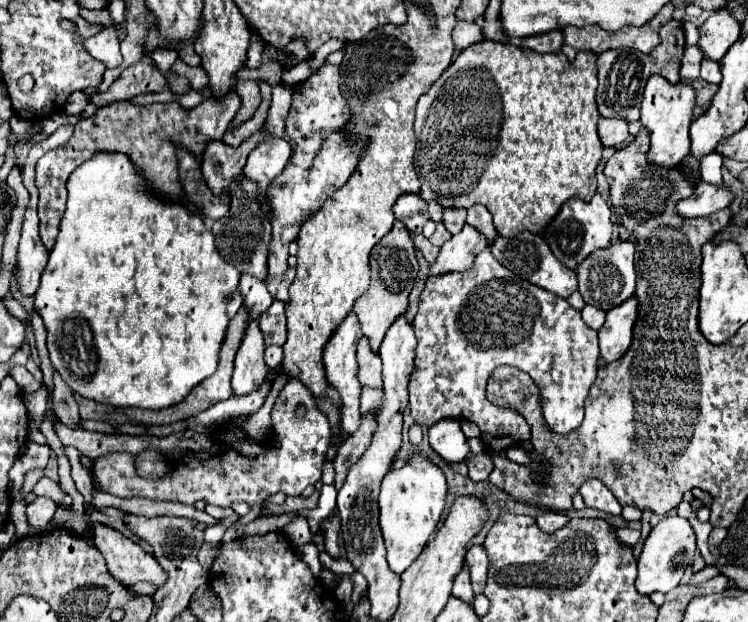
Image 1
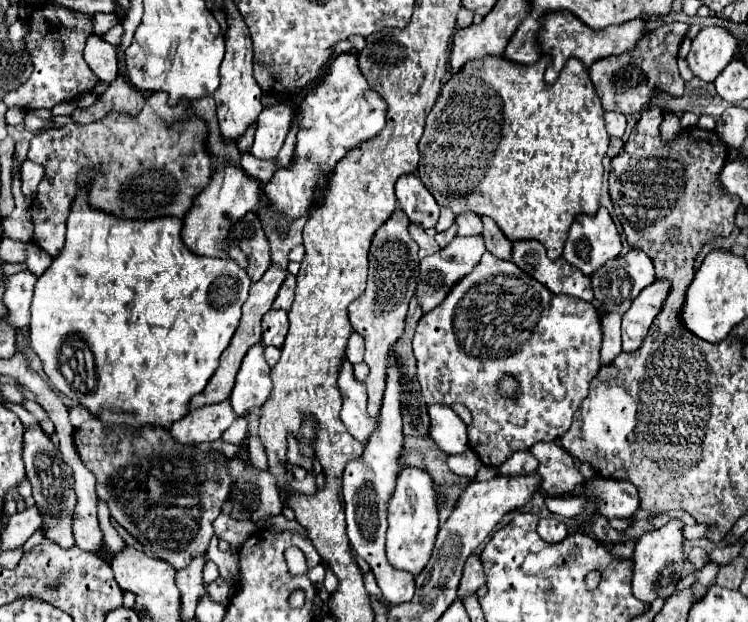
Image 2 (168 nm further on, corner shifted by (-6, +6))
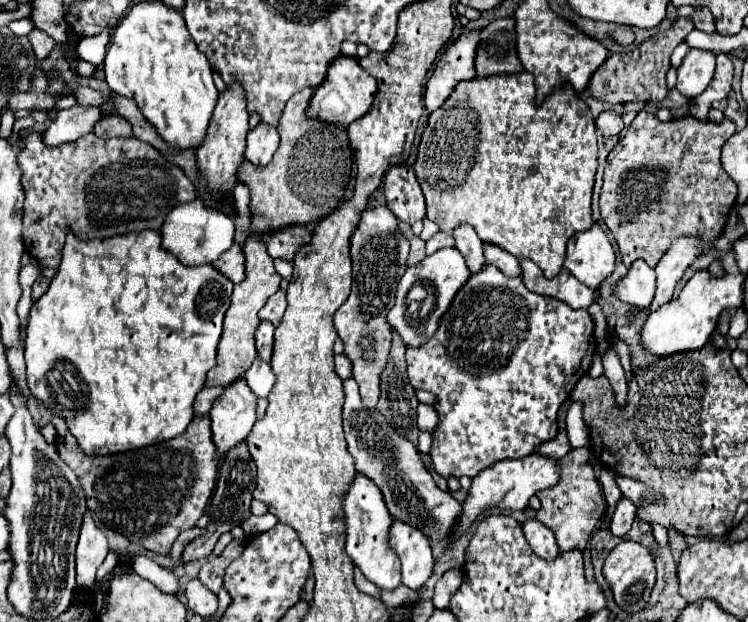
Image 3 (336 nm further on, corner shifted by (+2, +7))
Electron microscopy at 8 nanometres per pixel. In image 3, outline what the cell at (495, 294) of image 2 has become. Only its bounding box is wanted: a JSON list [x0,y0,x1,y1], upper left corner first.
[407,265,597,479]

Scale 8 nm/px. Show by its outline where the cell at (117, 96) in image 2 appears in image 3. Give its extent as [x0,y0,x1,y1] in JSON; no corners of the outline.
[95,115,133,139]

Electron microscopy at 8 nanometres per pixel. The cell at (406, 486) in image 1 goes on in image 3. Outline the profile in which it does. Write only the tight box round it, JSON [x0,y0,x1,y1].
[389,521,435,591]

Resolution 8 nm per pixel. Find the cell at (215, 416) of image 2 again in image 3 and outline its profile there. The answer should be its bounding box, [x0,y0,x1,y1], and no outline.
[195,387,225,415]

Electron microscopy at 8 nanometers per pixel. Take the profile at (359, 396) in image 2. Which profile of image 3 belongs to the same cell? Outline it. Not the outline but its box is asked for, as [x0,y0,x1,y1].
[343,379,461,543]

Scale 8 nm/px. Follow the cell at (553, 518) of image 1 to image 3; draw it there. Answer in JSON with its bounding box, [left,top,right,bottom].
[523,519,561,561]

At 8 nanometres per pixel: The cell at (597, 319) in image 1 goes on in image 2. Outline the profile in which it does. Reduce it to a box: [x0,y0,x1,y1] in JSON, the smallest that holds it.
[601,314,621,366]

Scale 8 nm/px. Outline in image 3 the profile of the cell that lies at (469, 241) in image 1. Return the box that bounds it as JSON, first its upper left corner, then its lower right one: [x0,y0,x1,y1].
[387,249,471,347]

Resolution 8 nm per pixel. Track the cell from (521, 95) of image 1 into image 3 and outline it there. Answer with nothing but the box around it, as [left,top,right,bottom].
[415,73,597,279]

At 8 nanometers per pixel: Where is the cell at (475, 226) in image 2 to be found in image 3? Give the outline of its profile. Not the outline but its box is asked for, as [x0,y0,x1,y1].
[453,225,487,275]

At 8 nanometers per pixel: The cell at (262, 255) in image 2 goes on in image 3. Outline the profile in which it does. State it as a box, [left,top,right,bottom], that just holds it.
[213,245,245,283]

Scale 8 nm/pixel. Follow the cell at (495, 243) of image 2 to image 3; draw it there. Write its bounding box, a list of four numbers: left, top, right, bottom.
[483,243,523,277]

